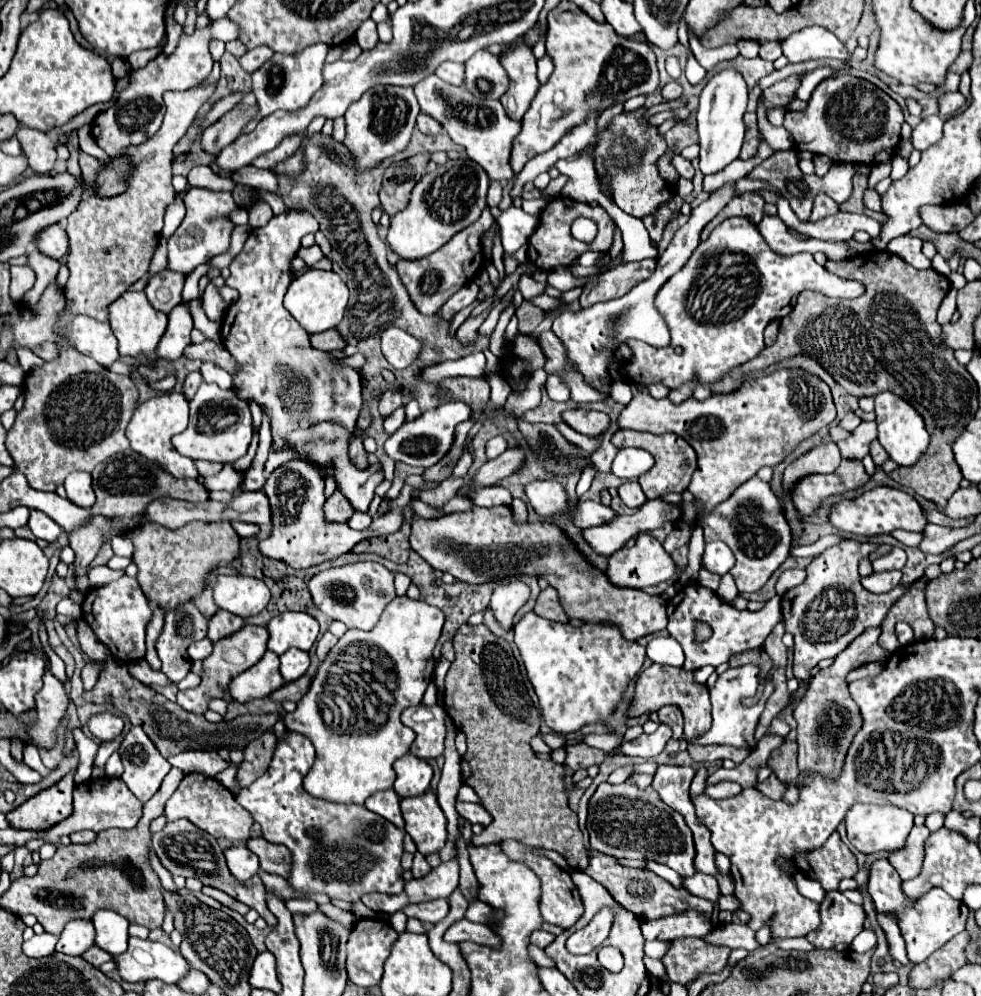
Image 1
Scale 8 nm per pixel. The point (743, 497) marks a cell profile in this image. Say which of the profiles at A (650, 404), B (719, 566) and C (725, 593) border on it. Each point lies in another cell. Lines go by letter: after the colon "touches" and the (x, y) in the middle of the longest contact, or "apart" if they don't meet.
A: touches (728, 497)
B: touches (732, 553)
C: touches (734, 582)

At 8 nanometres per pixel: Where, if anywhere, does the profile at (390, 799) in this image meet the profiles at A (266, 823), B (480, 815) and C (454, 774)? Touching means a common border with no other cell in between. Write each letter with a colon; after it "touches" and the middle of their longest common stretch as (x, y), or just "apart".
A: touches (383, 817)
B: apart
C: apart

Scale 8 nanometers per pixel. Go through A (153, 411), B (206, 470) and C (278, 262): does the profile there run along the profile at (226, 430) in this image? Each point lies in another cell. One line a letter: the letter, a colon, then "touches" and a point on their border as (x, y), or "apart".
A: touches (181, 432)
B: touches (209, 460)
C: touches (238, 395)

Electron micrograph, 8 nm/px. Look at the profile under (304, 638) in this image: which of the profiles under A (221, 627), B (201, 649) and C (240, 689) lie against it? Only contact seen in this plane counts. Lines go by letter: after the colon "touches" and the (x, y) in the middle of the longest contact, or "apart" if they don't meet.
A: apart
B: apart
C: touches (273, 652)

